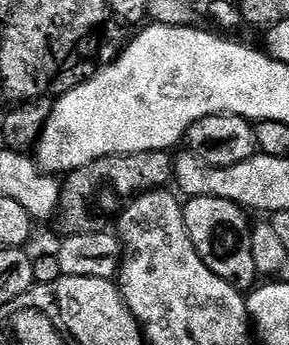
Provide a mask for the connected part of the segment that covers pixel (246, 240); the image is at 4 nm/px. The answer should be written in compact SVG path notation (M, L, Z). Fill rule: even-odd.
M195 196L186 199L185 225L187 234L206 266L219 278L223 278L232 288L249 290L258 283L255 270L255 254L251 254L251 220L246 209L235 202L227 202L223 198L207 198Z

